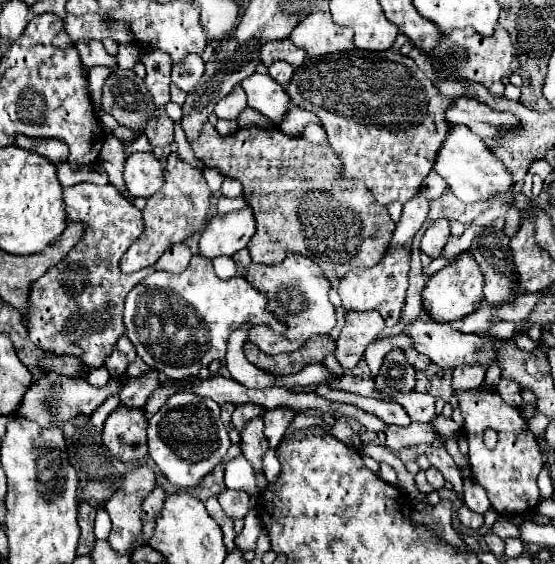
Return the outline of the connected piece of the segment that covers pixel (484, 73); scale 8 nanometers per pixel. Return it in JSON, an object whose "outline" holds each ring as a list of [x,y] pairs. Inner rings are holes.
{"outline":[[[499,25],[495,27],[495,33],[491,37],[483,37],[471,27],[445,31],[441,35],[439,43],[435,45],[435,49],[431,49],[427,53],[427,57],[433,67],[433,81],[465,79],[465,81],[487,87],[493,97],[503,97],[505,85],[501,81],[519,69],[519,59],[513,49],[513,43],[509,39],[509,33],[505,29],[501,29]]]}

